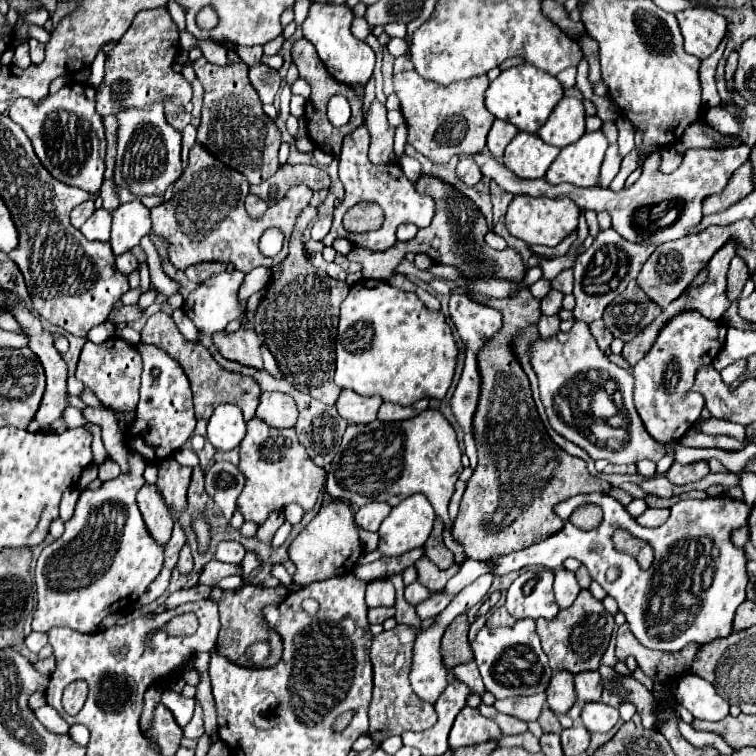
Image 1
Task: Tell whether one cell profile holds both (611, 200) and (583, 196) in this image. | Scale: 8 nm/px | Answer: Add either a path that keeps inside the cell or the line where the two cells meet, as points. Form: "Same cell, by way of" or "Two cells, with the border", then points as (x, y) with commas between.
Same cell, by way of (597, 197)

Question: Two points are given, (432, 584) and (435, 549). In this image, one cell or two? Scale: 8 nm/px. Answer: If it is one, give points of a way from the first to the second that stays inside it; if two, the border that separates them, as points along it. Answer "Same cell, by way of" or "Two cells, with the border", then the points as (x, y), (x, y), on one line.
Two cells, with the border (425, 554), (428, 555), (428, 557), (441, 570), (446, 570), (448, 569), (448, 567), (451, 567), (451, 564), (453, 564)

